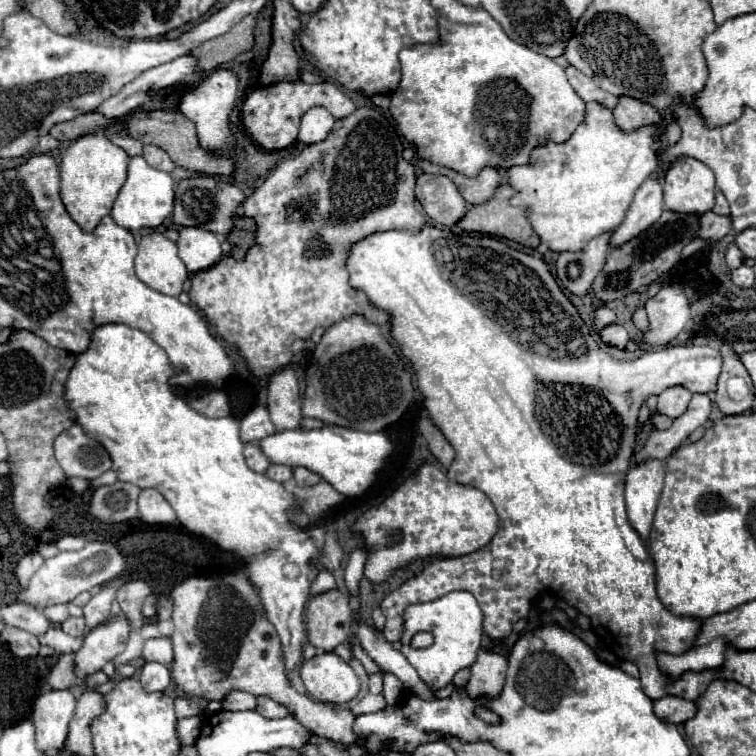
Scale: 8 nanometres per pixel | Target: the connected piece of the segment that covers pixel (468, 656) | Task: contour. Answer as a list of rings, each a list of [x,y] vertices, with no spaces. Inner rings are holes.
[[[449,592],[439,600],[425,602],[425,604],[413,604],[405,610],[405,632],[401,638],[401,644],[403,644],[401,652],[405,654],[409,664],[417,670],[419,678],[423,678],[423,682],[433,692],[437,692],[445,688],[461,668],[469,668],[475,664],[475,658],[481,648],[481,638],[483,638],[481,622],[483,622],[481,608],[475,596],[469,592]],[[417,632],[433,634],[435,638],[433,644],[425,650],[413,648],[411,640]]]

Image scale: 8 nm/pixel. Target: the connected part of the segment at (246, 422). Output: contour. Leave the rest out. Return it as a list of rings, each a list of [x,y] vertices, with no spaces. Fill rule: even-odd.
[[[255,406],[241,420],[241,438],[243,438],[243,442],[261,442],[263,438],[267,438],[275,432],[277,430],[275,430],[265,406]]]

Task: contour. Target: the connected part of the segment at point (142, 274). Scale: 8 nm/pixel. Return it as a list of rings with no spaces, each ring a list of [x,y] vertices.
[[[151,232],[143,236],[137,246],[137,278],[161,294],[179,296],[183,282],[187,280],[187,268],[177,254],[175,242],[165,238],[161,232]]]

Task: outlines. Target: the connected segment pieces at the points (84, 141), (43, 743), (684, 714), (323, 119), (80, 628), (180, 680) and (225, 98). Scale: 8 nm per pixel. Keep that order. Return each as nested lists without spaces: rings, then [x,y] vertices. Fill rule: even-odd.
[[[87,134],[77,138],[61,160],[61,200],[69,216],[91,234],[103,216],[111,214],[111,206],[119,194],[119,188],[127,180],[129,156],[119,146],[113,146],[103,134]]]
[[[51,690],[37,696],[33,704],[33,726],[37,734],[37,748],[41,752],[55,752],[63,748],[75,706],[77,698],[71,690]]]
[[[669,694],[669,696],[655,700],[655,714],[661,720],[669,720],[673,724],[683,724],[697,714],[697,706],[691,700]]]
[[[311,108],[303,118],[301,118],[301,128],[297,140],[303,144],[317,144],[327,138],[335,124],[335,118],[325,110],[325,108]]]
[[[67,618],[63,624],[61,624],[63,632],[69,634],[69,636],[75,636],[75,638],[81,638],[85,636],[85,618]]]
[[[241,570],[217,578],[185,578],[171,590],[171,598],[171,620],[175,624],[175,632],[171,636],[175,650],[171,674],[185,694],[201,696],[205,700],[221,700],[231,690],[267,696],[285,706],[293,718],[299,718],[299,722],[303,722],[303,726],[317,736],[347,746],[355,742],[355,730],[351,730],[351,726],[355,726],[355,714],[351,710],[339,710],[331,704],[313,702],[309,696],[293,690],[285,676],[279,636],[265,618],[257,590]]]
[[[215,70],[199,86],[185,90],[179,106],[179,110],[195,122],[203,148],[213,148],[227,154],[235,146],[235,138],[229,130],[229,116],[237,108],[237,76],[231,70]]]

